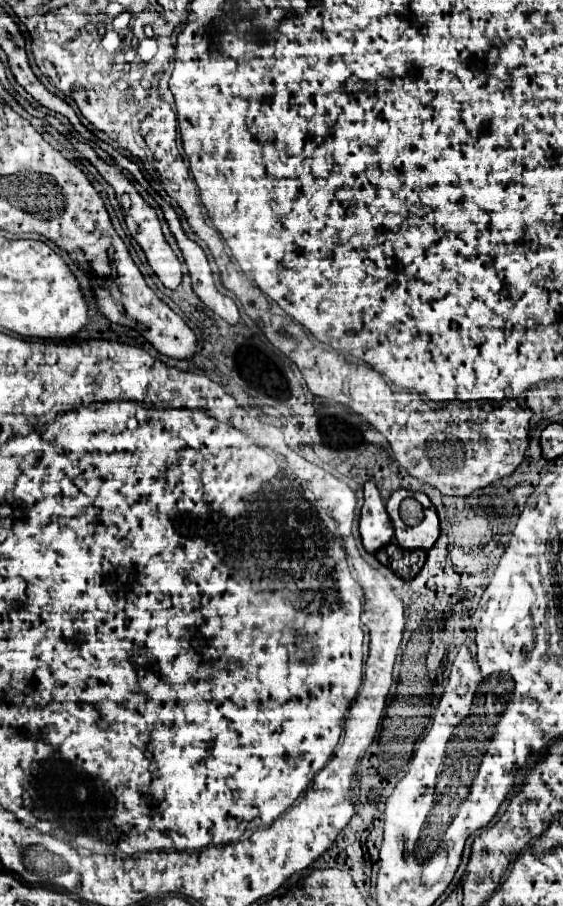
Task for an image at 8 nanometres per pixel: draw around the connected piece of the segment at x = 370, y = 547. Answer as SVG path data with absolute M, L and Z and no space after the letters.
M367 481L363 489L365 489L365 503L361 509L359 533L363 539L363 547L369 553L375 553L375 549L387 545L393 539L395 529L393 529L391 517L387 515L385 503L381 501L381 495L375 483Z

